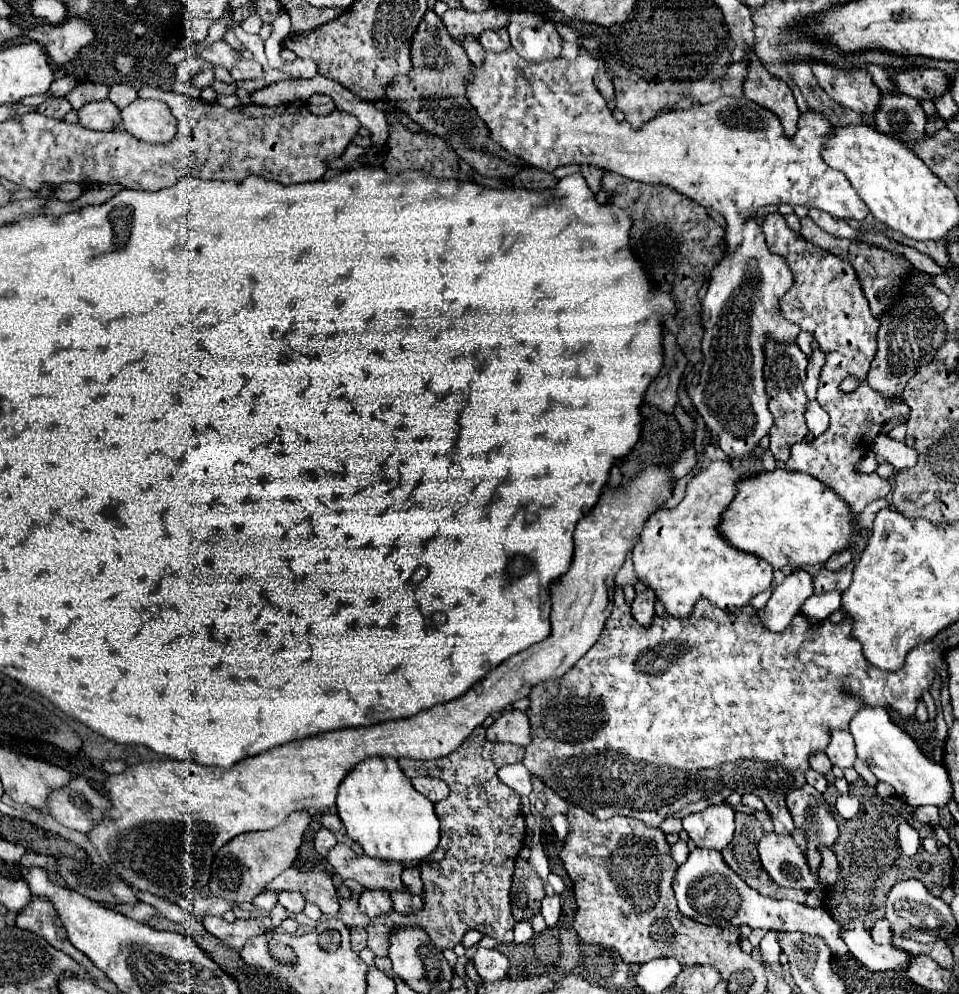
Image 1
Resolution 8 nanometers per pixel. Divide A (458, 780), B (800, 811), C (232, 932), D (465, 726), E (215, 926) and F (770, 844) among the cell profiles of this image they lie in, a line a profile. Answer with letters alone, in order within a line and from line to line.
A
B
C E
D
F

